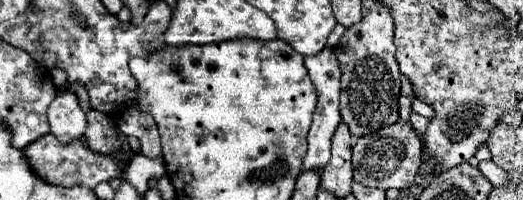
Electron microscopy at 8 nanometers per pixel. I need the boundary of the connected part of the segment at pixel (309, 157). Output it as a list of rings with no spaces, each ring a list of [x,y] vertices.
[[[325,47],[323,51],[319,51],[317,55],[309,55],[305,57],[305,67],[313,79],[313,85],[317,89],[317,109],[313,113],[313,123],[309,129],[309,149],[307,155],[303,157],[303,169],[323,169],[331,157],[331,137],[337,129],[337,125],[341,123],[341,115],[339,115],[339,93],[341,93],[341,67],[339,61],[333,53],[333,47]]]

